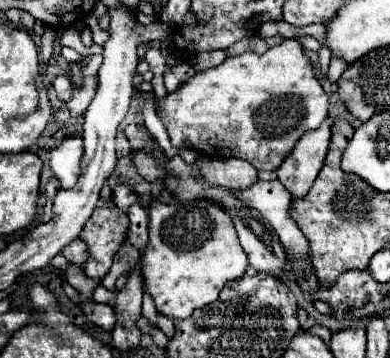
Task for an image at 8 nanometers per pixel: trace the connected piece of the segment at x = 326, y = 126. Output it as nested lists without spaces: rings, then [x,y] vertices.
[[[327,117],[323,125],[305,133],[277,169],[279,181],[289,189],[289,193],[293,193],[295,199],[305,197],[323,167],[331,139],[331,125],[333,119]]]

